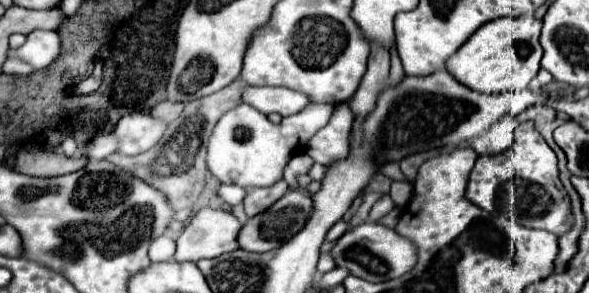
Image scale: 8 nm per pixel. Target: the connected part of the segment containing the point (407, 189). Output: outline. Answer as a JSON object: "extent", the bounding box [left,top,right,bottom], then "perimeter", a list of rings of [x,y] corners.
{"extent":[391,182,413,208],"perimeter":[[[393,182],[391,184],[391,200],[397,208],[405,208],[413,198],[413,184],[411,182]]]}

